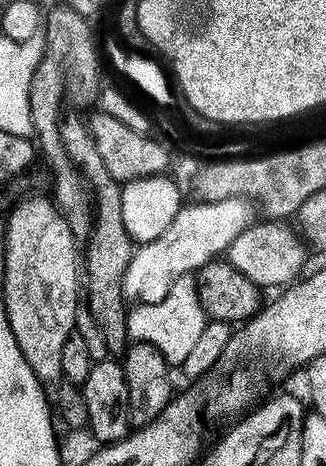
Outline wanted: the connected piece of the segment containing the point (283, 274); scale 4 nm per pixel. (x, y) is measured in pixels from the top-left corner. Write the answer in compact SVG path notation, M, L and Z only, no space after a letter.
M280 220L259 221L250 223L231 242L227 250L227 260L235 267L235 270L241 272L251 283L265 291L272 285L285 287L296 282L302 276L301 268L305 265L305 253L301 250L302 238L292 228L289 230L285 226L288 224L282 223Z

